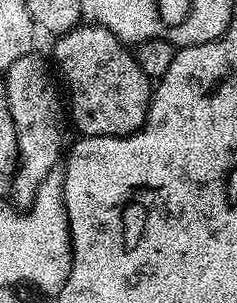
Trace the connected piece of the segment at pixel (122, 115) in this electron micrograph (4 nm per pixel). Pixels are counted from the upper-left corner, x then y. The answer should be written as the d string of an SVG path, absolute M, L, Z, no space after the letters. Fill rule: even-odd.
M81 23L76 25L69 33L59 34L55 38L56 46L53 47L52 53L60 60L60 69L64 72L64 77L68 80L68 93L66 89L66 101L72 104L72 113L70 109L70 121L76 124L77 134L85 137L129 137L132 133L138 132L144 126L144 120L148 114L148 104L152 102L152 90L154 88L153 78L148 77L142 71L142 67L138 67L133 50L129 48L125 42L120 41L106 27L95 23Z

